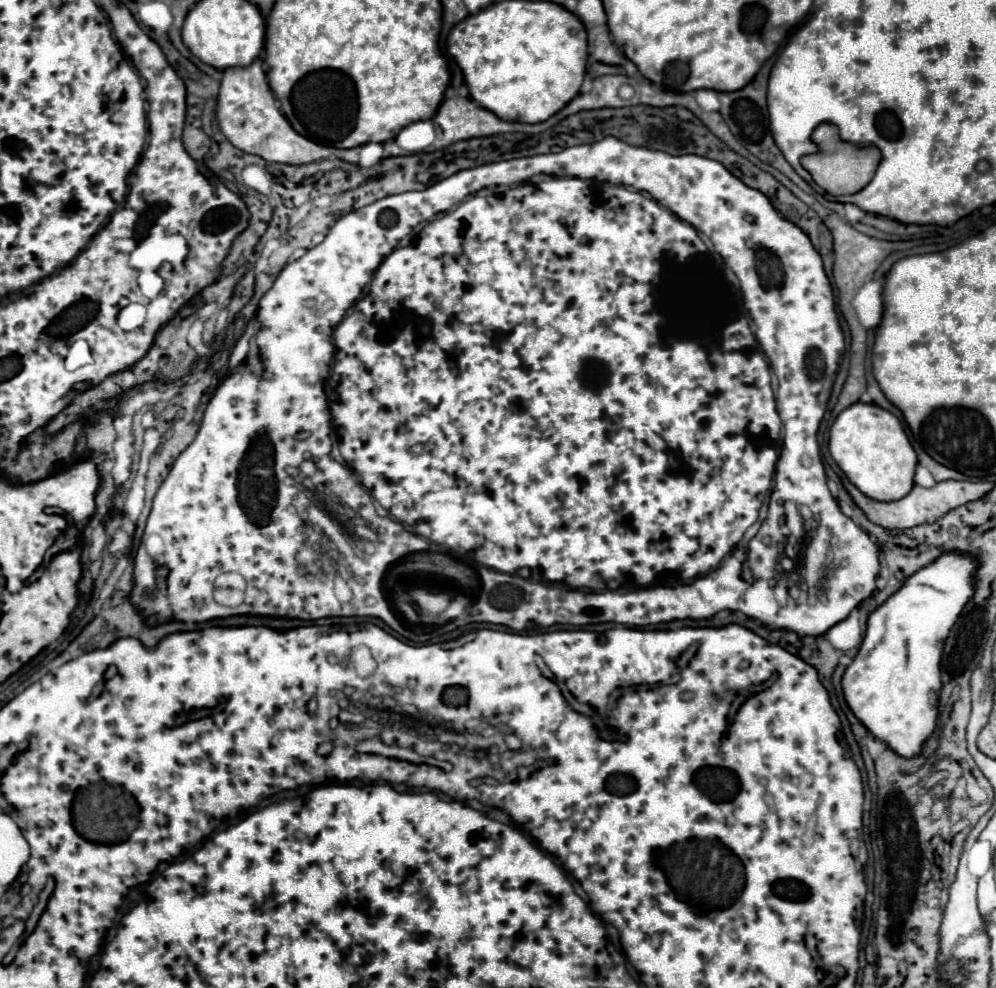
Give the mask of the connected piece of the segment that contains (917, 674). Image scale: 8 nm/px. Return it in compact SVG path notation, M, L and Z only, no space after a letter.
M947 551L939 555L933 563L915 571L897 593L893 593L881 607L877 607L867 617L867 631L859 653L843 675L843 693L851 711L869 729L871 735L891 745L891 749L895 749L903 757L913 757L915 753L919 753L923 741L931 735L931 729L935 729L937 701L941 689L939 661L943 645L949 635L949 629L975 593L977 569L979 563L973 553Z

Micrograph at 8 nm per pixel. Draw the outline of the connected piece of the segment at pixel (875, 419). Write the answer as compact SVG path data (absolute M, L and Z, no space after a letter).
M855 403L839 413L829 431L829 451L847 479L869 499L897 501L913 489L917 455L899 419L877 405Z

